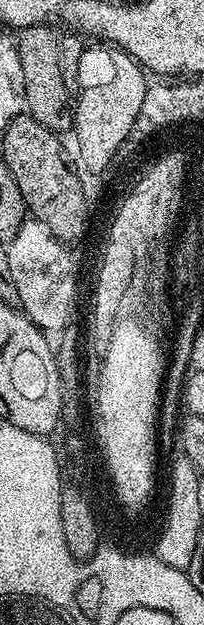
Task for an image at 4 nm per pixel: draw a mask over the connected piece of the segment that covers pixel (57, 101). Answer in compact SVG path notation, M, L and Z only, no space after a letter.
M31 25L19 30L18 48L24 80L24 104L30 116L38 119L38 123L42 123L48 129L71 130L74 125L74 101L66 91L66 82L62 79L62 67L58 67L60 37L52 29L55 28L48 25Z

